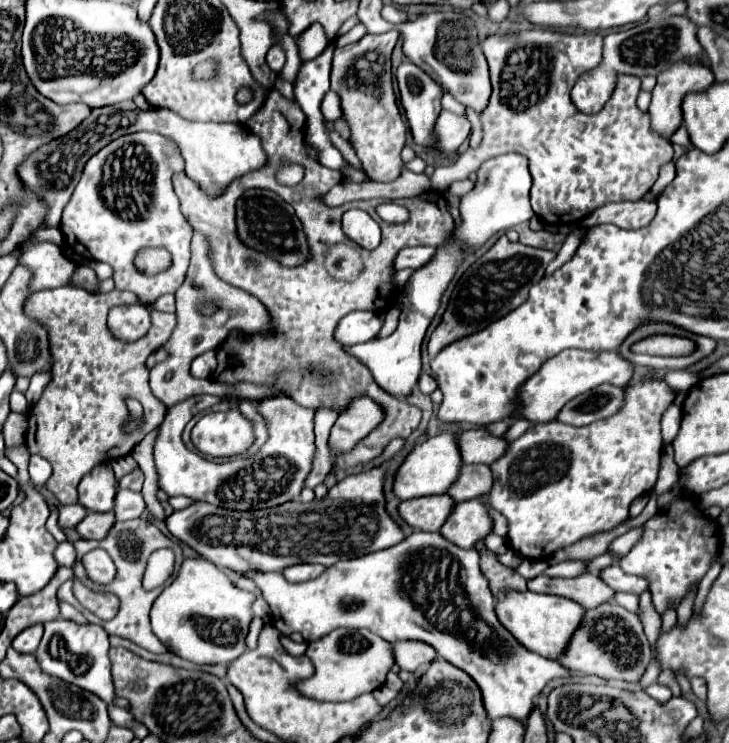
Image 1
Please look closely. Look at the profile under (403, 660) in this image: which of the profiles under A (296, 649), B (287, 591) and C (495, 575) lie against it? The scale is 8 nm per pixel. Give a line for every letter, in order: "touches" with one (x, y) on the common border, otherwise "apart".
A: apart
B: touches (419, 641)
C: apart

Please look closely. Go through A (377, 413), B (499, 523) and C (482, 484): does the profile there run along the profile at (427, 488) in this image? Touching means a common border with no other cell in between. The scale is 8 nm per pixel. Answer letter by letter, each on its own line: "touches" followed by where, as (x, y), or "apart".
A: apart
B: apart
C: touches (454, 479)

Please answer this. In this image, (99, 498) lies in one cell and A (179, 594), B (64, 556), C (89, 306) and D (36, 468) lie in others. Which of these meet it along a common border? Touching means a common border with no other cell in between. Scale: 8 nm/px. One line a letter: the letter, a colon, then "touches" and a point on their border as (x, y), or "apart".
A: apart
B: apart
C: touches (83, 477)
D: apart

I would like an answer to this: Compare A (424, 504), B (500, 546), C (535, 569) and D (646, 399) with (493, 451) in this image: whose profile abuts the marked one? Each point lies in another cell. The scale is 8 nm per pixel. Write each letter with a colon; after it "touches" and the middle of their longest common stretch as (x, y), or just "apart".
A: apart
B: apart
C: apart
D: touches (500, 455)

